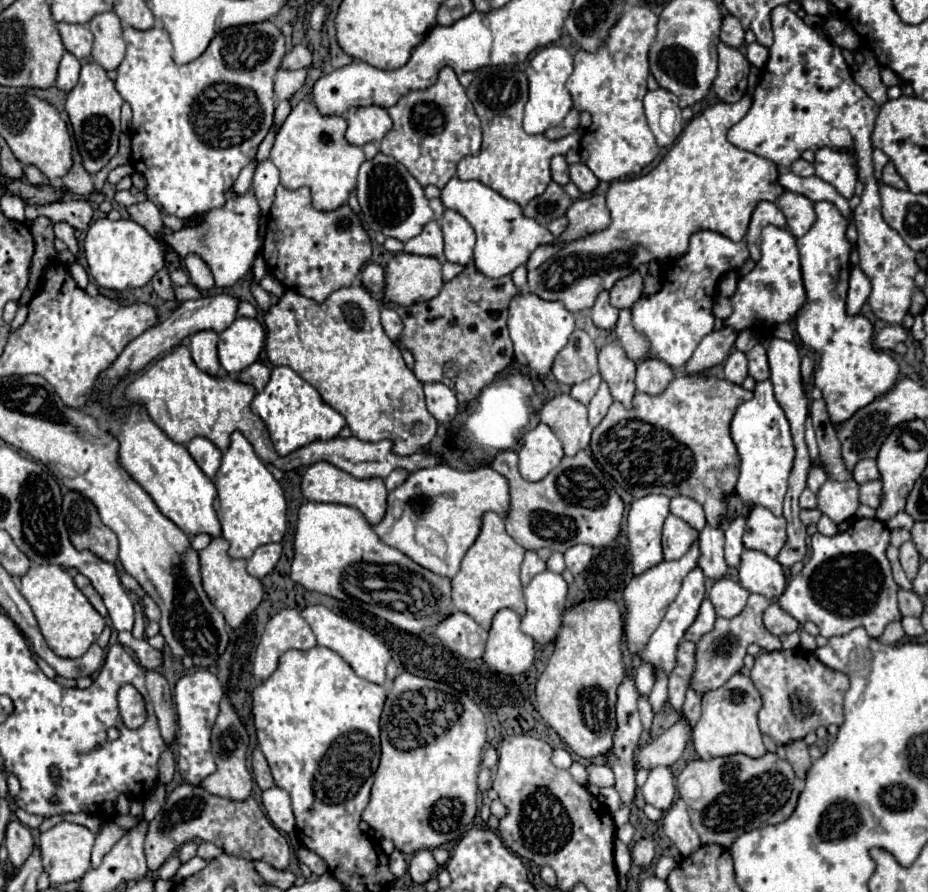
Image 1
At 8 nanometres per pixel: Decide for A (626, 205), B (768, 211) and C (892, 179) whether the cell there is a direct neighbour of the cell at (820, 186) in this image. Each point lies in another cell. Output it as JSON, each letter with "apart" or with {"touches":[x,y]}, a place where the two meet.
{"A":{"touches":[779,182]},"B":"apart","C":"apart"}

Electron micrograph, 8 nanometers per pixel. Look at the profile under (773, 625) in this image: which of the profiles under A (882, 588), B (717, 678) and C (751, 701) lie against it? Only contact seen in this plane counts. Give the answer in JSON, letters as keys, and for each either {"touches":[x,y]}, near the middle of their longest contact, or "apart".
{"A":{"touches":[788,613]},"B":{"touches":[765,626]},"C":"apart"}

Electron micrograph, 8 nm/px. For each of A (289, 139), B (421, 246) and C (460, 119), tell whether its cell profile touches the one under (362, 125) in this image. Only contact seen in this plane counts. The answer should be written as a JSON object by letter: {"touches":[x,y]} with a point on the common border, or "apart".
{"A":{"touches":[345,135]},"B":"apart","C":{"touches":[392,124]}}

